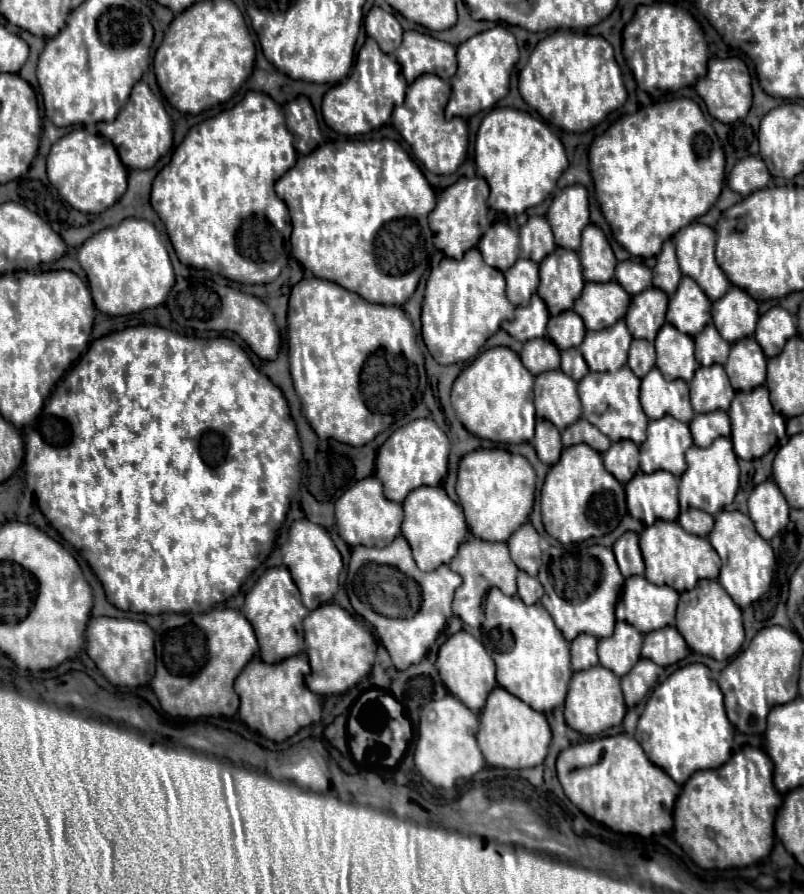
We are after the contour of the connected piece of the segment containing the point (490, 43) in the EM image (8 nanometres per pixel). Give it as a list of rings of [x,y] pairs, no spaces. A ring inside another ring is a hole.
[[[499,24],[475,37],[467,39],[457,47],[457,73],[451,79],[451,101],[447,105],[449,117],[469,119],[479,111],[491,109],[499,99],[503,99],[509,91],[509,77],[519,61],[519,49],[513,33],[507,31],[505,25]]]

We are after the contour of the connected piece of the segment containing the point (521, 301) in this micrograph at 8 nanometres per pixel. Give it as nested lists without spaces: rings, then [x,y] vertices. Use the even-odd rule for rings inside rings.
[[[517,259],[515,265],[505,271],[505,281],[507,281],[507,291],[505,291],[507,299],[515,307],[529,305],[529,299],[539,285],[539,267],[533,261]]]

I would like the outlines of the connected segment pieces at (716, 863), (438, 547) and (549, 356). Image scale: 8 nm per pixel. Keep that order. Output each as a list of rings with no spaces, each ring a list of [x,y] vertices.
[[[744,746],[735,753],[735,773],[719,775],[719,769],[697,771],[683,785],[683,793],[675,803],[675,841],[681,849],[703,869],[747,867],[765,860],[773,848],[773,821],[781,805],[781,795],[773,787],[771,759],[752,746]]]
[[[419,487],[415,489],[415,493],[407,495],[407,501],[403,501],[403,511],[405,519],[401,533],[407,539],[419,569],[435,571],[439,565],[447,565],[455,557],[459,543],[467,535],[463,509],[447,497],[443,487]]]
[[[547,337],[527,341],[519,357],[531,375],[559,369],[559,349],[555,349],[555,345],[551,345]]]

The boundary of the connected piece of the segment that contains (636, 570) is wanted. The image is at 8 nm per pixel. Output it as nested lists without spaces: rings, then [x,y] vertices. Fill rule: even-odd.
[[[633,531],[623,533],[613,545],[613,553],[617,557],[619,569],[621,569],[625,579],[631,577],[631,575],[643,575],[645,573],[645,563],[643,563],[643,557],[641,557],[637,533],[633,533]]]

